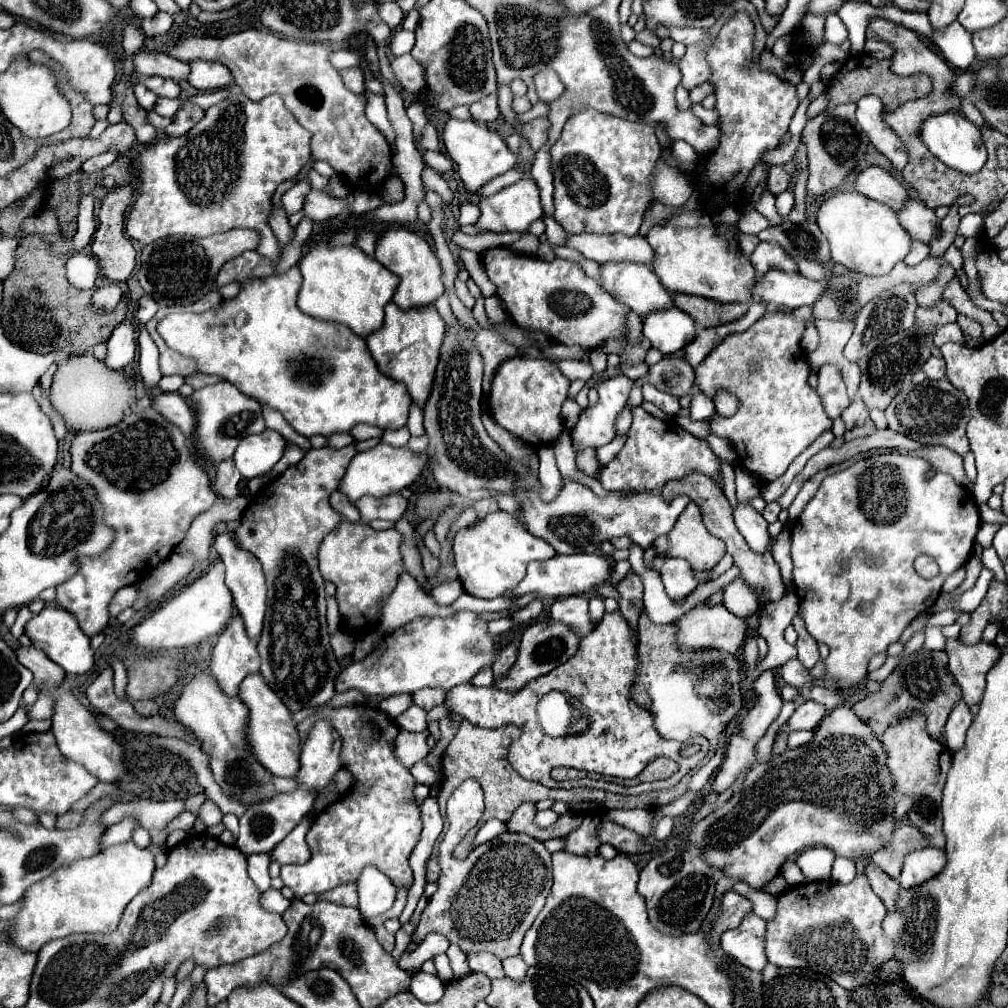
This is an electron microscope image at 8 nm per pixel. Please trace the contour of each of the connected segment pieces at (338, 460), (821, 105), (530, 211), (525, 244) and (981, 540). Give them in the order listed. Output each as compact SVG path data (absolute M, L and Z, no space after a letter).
M348 445L342 449L330 449L330 447L322 447L320 451L310 449L298 465L288 467L282 475L272 479L252 499L252 503L246 507L240 519L240 527L236 527L234 531L236 543L244 547L246 551L250 551L262 563L266 583L268 583L268 611L264 619L262 639L258 643L258 653L262 657L260 675L284 699L284 703L288 705L292 713L304 707L324 705L336 693L334 681L340 673L340 663L334 657L334 651L330 647L330 633L328 633L328 623L326 623L324 579L318 571L318 547L322 539L330 531L334 531L342 521L342 515L336 509L332 509L328 499L332 491L336 491L354 455L356 455L354 445Z
M824 92L821 96L818 96L811 102L807 110L807 117L809 119L816 117L826 109L830 100L830 96L828 95L828 92Z
M520 179L518 183L504 187L492 197L480 199L480 219L476 221L478 231L524 233L532 221L544 215L540 205L540 191L532 179Z
M524 233L514 245L512 245L512 249L514 251L518 251L518 253L528 253L528 255L536 255L536 251L538 251L538 245L540 245L540 241L538 241L538 237L536 235L530 235L530 233Z
M982 523L980 531L978 531L978 535L976 535L976 543L978 543L980 547L990 547L990 545L992 545L992 539L994 539L994 535L996 535L998 529L1000 529L1000 525L996 525L996 523Z

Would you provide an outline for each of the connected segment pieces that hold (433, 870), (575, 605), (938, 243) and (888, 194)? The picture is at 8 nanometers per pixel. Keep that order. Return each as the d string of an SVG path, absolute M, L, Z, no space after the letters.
M439 842L434 846L432 857L430 857L428 867L426 867L426 879L432 881L432 883L436 883L436 879L438 879L441 873L438 861L436 861L436 857L438 857L438 844Z
M582 595L560 597L550 607L550 617L554 621L568 623L574 627L582 637L592 629L592 621L588 617L588 599Z
M950 207L950 213L940 223L938 239L930 243L930 247L932 247L930 255L942 255L942 251L946 251L954 243L956 233L958 233L958 211L956 211L956 207Z
M866 167L856 179L856 191L874 201L886 203L894 211L900 211L910 199L908 189L892 173L880 167Z

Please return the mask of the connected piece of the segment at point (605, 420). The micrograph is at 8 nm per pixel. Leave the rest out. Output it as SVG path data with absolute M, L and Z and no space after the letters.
M624 375L609 378L597 386L600 397L598 403L582 411L578 425L572 429L572 441L576 451L586 447L598 449L616 437L614 421L624 409L631 389L632 379Z

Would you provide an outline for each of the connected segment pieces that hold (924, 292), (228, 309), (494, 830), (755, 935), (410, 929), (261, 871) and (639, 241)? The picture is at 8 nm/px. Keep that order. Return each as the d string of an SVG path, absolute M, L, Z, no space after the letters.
M944 267L944 271L940 271L940 275L938 275L936 281L932 281L932 283L920 287L920 291L916 291L918 303L920 303L922 307L930 307L932 303L940 301L942 291L946 289L948 281L950 281L954 275L956 275L956 271L952 271L952 267Z
M292 267L282 275L270 275L268 279L248 279L248 283L242 283L240 293L234 299L224 301L218 309L200 314L180 312L166 315L158 323L158 333L166 339L168 347L196 359L200 373L218 375L234 383L244 395L278 409L304 437L350 433L350 429L358 423L378 425L382 429L404 427L412 405L406 387L386 375L380 375L366 341L352 335L348 327L340 327L338 323L320 323L320 319L304 315L296 307L298 291L298 267Z
M490 821L490 823L484 823L484 827L478 831L476 835L476 841L474 841L474 847L478 843L484 843L484 841L490 841L492 837L498 837L500 833L504 833L504 823L502 821Z
M754 913L744 917L744 921L736 929L728 929L720 937L720 947L726 955L732 955L738 963L762 971L768 963L764 953L764 935L766 935L766 921L756 917Z
M422 897L422 899L418 901L418 907L416 907L412 919L410 919L406 925L402 925L402 927L398 929L398 933L396 933L396 949L392 951L392 957L394 957L396 961L398 961L400 955L406 951L406 947L408 947L408 943L410 943L410 939L412 939L412 933L414 933L416 927L418 927L420 913L422 913L422 909L426 907L426 903L428 903L428 897Z
M258 853L258 855L250 855L248 857L248 873L250 873L252 881L258 885L260 891L270 889L268 863L270 863L270 855L268 853Z
M568 235L568 247L578 249L586 259L600 265L608 261L632 261L644 265L654 263L654 249L640 235Z

